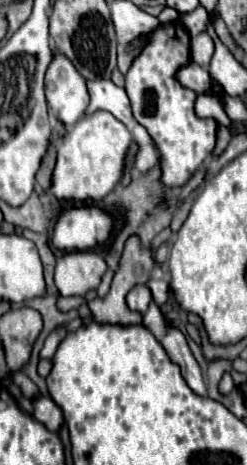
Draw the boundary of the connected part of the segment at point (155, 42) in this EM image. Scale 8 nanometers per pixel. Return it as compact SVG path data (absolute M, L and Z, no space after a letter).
M175 20L157 26L133 60L125 74L125 90L131 100L133 118L149 132L159 152L161 182L167 190L183 188L201 168L205 158L213 154L217 142L217 122L195 114L195 92L177 80L177 72L191 64L191 36L185 26Z

